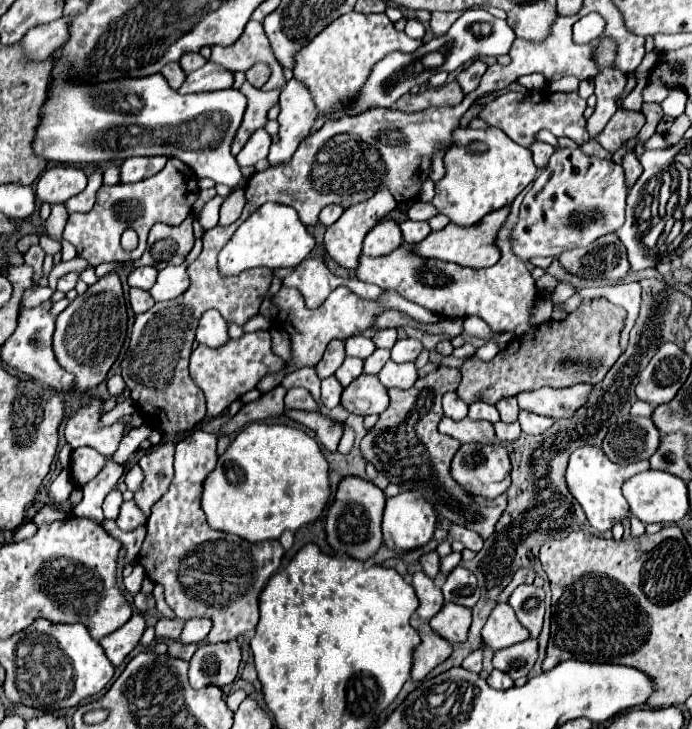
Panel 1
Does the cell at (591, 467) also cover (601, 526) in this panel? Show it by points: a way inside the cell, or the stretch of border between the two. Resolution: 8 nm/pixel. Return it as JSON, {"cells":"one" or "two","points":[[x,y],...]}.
{"cells":"one","points":[[597,517]]}

